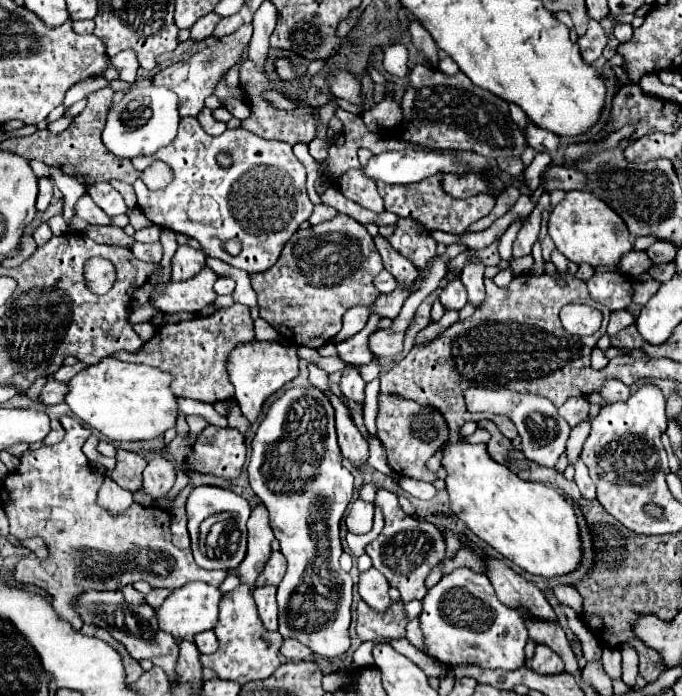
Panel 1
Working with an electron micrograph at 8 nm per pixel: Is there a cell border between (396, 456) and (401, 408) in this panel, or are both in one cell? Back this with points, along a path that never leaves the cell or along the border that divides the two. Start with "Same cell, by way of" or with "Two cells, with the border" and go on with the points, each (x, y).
Same cell, by way of (405, 431)

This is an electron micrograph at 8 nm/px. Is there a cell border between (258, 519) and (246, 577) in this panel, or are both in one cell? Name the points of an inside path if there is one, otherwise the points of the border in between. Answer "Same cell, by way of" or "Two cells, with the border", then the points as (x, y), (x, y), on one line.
Same cell, by way of (257, 548)

